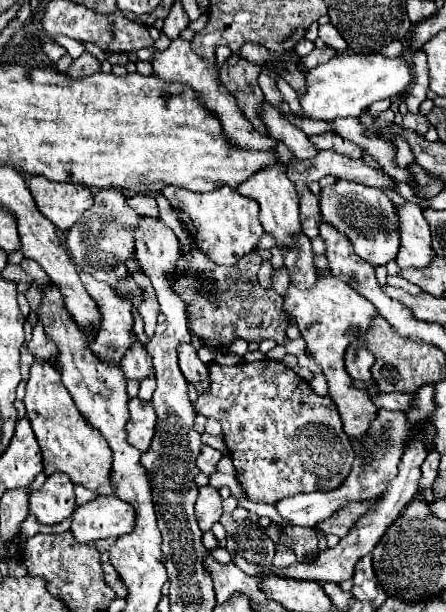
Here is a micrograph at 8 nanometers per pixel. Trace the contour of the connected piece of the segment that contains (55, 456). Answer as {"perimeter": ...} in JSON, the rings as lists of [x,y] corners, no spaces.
{"perimeter":[[[34,360],[30,368],[30,380],[26,384],[24,406],[36,434],[36,440],[42,450],[44,474],[52,474],[54,470],[70,476],[74,484],[82,484],[88,490],[94,490],[104,496],[114,494],[114,486],[110,482],[110,466],[112,466],[112,450],[106,446],[106,440],[98,434],[98,430],[90,430],[78,408],[74,406],[72,396],[64,388],[60,374],[48,360]]]}

